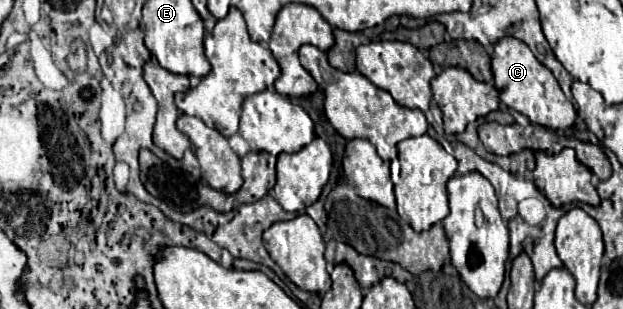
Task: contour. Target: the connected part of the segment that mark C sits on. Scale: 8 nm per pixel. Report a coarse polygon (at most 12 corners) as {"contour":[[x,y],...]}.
{"contour":[[515,37],[491,71],[499,101],[551,131],[577,111],[553,73]]}

